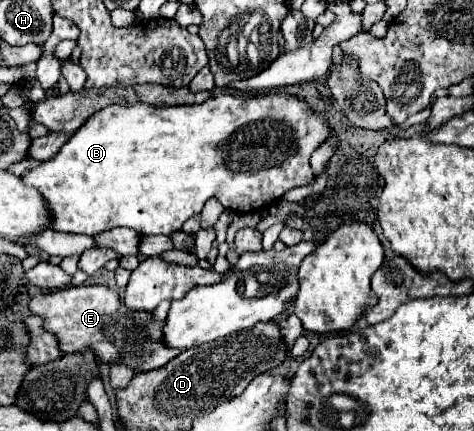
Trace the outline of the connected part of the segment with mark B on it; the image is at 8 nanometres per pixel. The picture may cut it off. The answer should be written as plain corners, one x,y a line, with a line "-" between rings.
263,91
257,97
249,97
249,95
239,97
239,95
231,95
231,93
219,93
201,105
181,105
181,107
153,107
153,105
145,105
145,103
135,103
135,105
125,105
125,107
109,105
109,107
103,107
101,111
93,113
51,159
25,171
21,175
21,181
27,187
35,187
41,193
41,197
45,199
47,209
49,209
49,217
51,217
49,225
55,227
55,231
95,235
99,231
107,231
107,229
115,229
115,227
129,227
143,235
169,235
171,231
181,229
181,225
191,215
201,213
201,209
209,197
219,199
221,205
233,213
251,213
251,211
269,207
273,201
281,199
289,189
311,183
313,173
309,167
309,157
329,137
329,131
331,131
331,127
325,123
323,115
317,115
301,99
281,93
281,91

